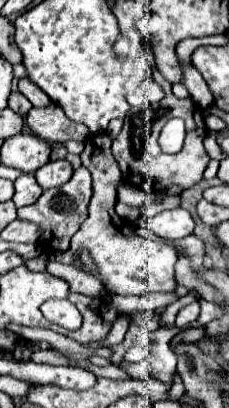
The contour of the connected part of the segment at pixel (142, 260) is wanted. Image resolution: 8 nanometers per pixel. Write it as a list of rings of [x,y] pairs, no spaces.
[[[84,147],[82,151],[82,165],[90,169],[92,173],[92,187],[94,195],[90,199],[88,217],[78,229],[78,233],[72,237],[70,249],[80,257],[82,249],[90,251],[90,257],[98,265],[98,275],[108,281],[108,285],[118,295],[146,295],[154,291],[162,293],[174,293],[174,287],[178,285],[174,279],[174,263],[178,259],[178,253],[160,241],[150,241],[140,237],[132,223],[126,219],[120,219],[114,211],[116,205],[116,185],[122,181],[122,173],[118,169],[118,163],[110,153],[94,153]]]

